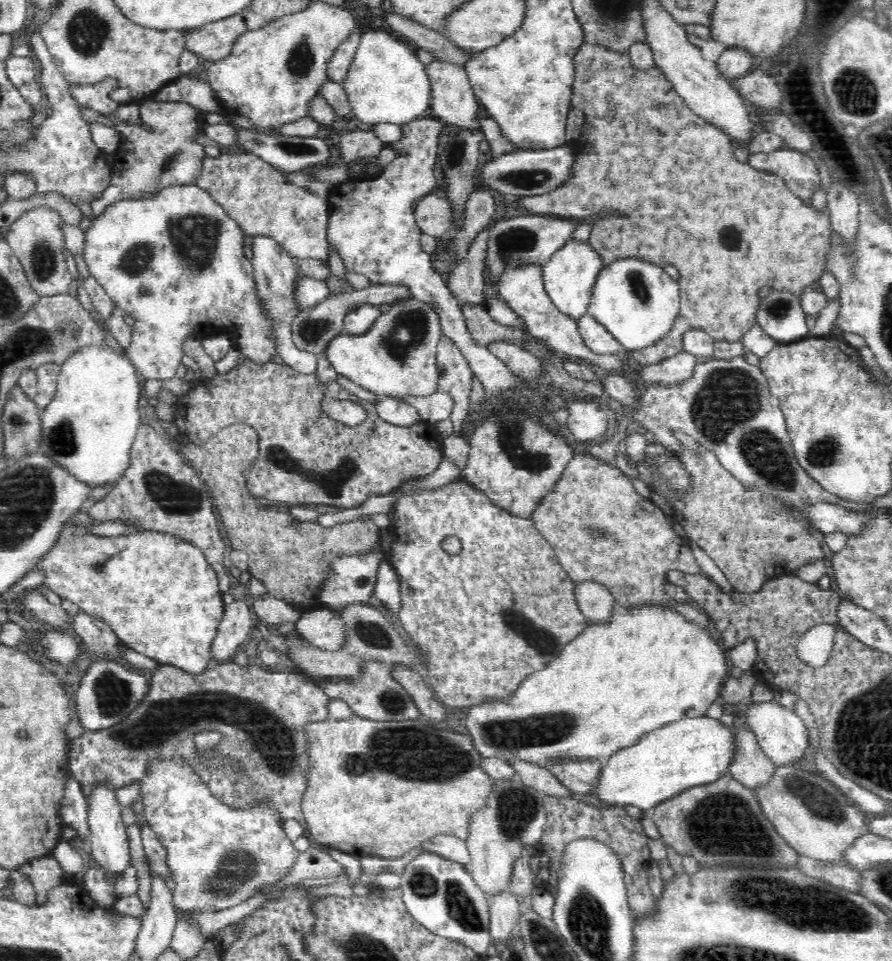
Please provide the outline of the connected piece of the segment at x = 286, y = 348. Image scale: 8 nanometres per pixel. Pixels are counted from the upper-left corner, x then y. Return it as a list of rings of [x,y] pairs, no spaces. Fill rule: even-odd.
[[[254,235],[252,241],[252,261],[254,269],[254,289],[259,300],[263,302],[263,310],[267,318],[273,322],[273,336],[277,343],[276,352],[286,365],[300,373],[316,373],[318,367],[317,355],[300,350],[292,342],[292,322],[298,314],[298,305],[294,297],[297,278],[300,277],[292,255],[268,236]]]

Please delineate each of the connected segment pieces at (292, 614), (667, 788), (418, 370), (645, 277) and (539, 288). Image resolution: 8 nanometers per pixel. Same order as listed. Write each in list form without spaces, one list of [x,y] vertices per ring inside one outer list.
[[[267,593],[254,599],[253,608],[258,620],[266,625],[280,624],[281,622],[296,622],[301,616],[301,611],[287,602],[275,596],[268,596]]]
[[[706,715],[668,723],[661,729],[644,735],[636,744],[621,748],[612,756],[602,760],[602,772],[599,773],[599,780],[596,781],[598,784],[596,798],[604,800],[608,807],[622,808],[626,804],[632,804],[632,806],[638,806],[642,811],[651,810],[658,804],[665,803],[666,800],[673,799],[674,796],[678,796],[690,788],[719,780],[727,773],[728,766],[734,758],[734,744],[733,726],[728,727],[720,719],[710,718]]]
[[[416,298],[396,301],[396,304],[391,306],[392,308],[386,314],[382,313],[366,332],[357,335],[340,334],[334,340],[330,340],[323,353],[338,375],[347,377],[370,392],[394,398],[406,395],[432,395],[439,390],[436,355],[438,344],[443,336],[437,311],[432,304],[424,304]]]
[[[634,257],[618,259],[602,267],[599,272],[591,292],[587,314],[598,320],[625,349],[638,351],[657,343],[672,330],[681,312],[679,295],[678,279],[671,277],[662,266]]]
[[[518,264],[506,268],[502,272],[502,276],[498,278],[496,286],[498,287],[500,298],[507,302],[507,306],[512,308],[514,313],[522,317],[524,323],[526,323],[526,332],[534,340],[540,341],[564,358],[577,356],[588,361],[590,365],[595,365],[596,368],[608,369],[612,370],[612,373],[624,375],[627,370],[626,363],[617,352],[614,354],[595,354],[595,352],[592,352],[584,345],[584,340],[581,338],[577,328],[577,321],[556,309],[554,302],[550,300],[546,292],[541,265]]]

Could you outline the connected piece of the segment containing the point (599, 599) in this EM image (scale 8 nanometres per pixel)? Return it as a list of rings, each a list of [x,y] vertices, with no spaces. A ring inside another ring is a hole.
[[[596,581],[578,582],[575,584],[574,596],[589,623],[598,624],[614,616],[615,598],[604,585]]]

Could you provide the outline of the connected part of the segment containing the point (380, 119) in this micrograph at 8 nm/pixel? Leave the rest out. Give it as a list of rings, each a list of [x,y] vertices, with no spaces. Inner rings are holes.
[[[387,31],[360,33],[361,40],[354,60],[342,82],[350,102],[350,112],[364,124],[394,123],[403,125],[427,115],[431,94],[426,65],[418,59],[416,49],[397,40]]]

